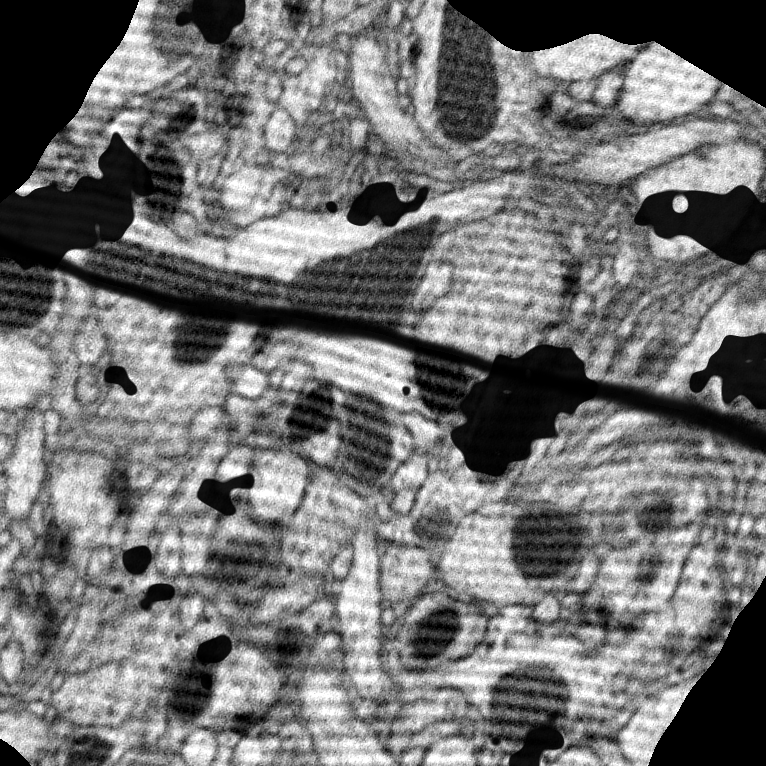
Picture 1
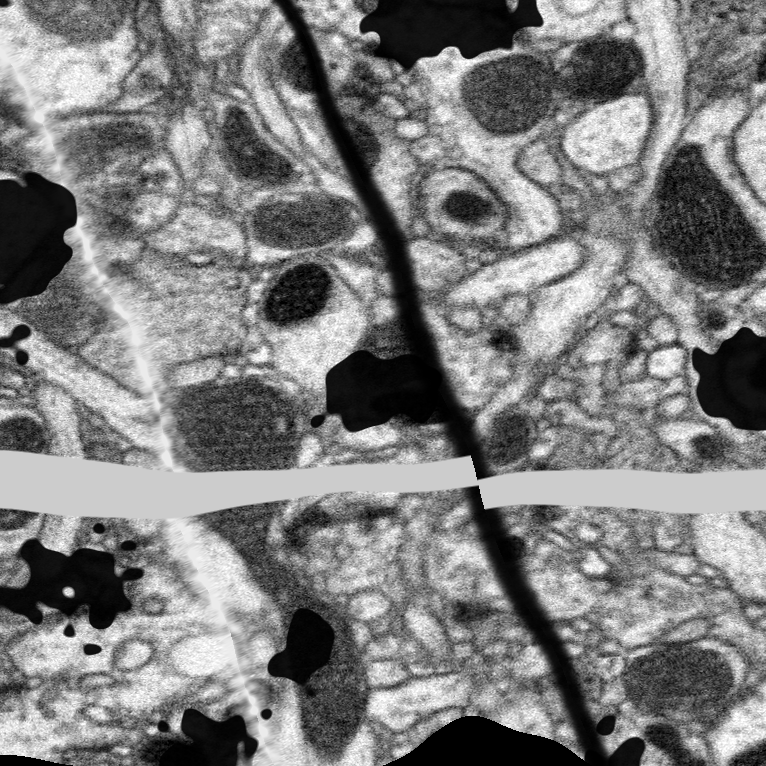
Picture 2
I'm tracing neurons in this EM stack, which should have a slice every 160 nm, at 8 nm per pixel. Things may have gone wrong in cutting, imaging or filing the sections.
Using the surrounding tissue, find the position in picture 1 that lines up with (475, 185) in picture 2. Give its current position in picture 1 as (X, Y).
(464, 644)

